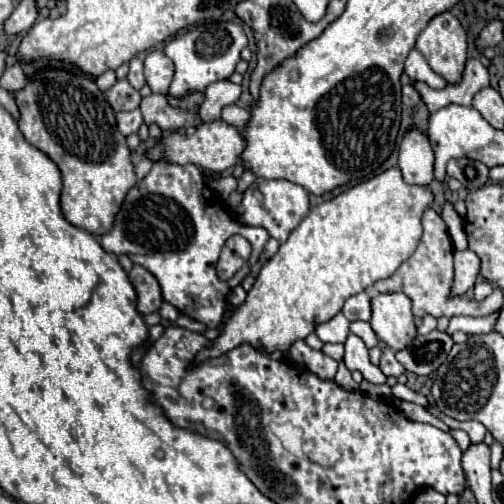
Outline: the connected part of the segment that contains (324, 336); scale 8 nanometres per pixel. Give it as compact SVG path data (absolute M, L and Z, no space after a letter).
M339 312L335 314L331 320L321 322L315 326L315 334L321 342L345 342L347 334L349 334L349 320Z

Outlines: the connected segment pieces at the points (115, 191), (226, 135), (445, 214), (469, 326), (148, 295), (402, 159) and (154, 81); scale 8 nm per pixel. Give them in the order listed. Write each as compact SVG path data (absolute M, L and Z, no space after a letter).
M63 68L43 70L27 82L25 90L15 92L17 106L21 110L19 130L23 132L25 140L47 154L57 168L61 170L63 190L61 190L61 212L63 216L77 228L87 230L93 236L103 236L113 228L113 218L125 200L129 188L135 186L135 170L131 164L131 152L125 144L125 136L117 130L115 112L107 104L103 92L95 86L95 80L87 74L67 72Z
M203 122L197 126L197 132L193 136L187 134L179 134L179 132L171 132L169 136L161 138L153 148L149 148L145 152L145 158L149 158L151 162L173 162L173 164L189 164L193 162L195 166L209 170L209 172L223 172L235 164L241 162L241 152L245 148L245 140L239 134L239 130L227 122Z
M449 202L443 206L441 218L447 224L447 230L453 238L455 250L465 250L467 248L467 236L465 236L465 230L463 230L463 218L453 210L453 206Z
M493 312L489 316L481 316L481 318L473 318L473 316L453 316L447 328L447 334L453 335L457 330L463 330L465 334L487 334L495 328L497 322L497 314Z
M137 264L129 272L129 278L137 290L137 310L141 314L157 312L163 302L157 278L149 270L145 270L143 266L137 266Z
M409 128L399 146L399 168L407 184L429 186L433 180L433 150L425 132Z
M153 50L145 56L143 64L145 64L145 78L151 90L155 94L167 94L175 72L173 62L161 50Z

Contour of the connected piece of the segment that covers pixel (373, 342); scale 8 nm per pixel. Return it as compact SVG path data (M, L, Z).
M351 322L351 332L357 334L367 344L367 348L373 348L379 344L379 338L377 334L373 334L369 322Z

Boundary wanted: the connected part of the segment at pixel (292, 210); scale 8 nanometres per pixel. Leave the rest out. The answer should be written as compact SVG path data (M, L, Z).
M257 178L243 196L238 208L238 220L251 226L263 226L275 240L285 242L285 238L291 234L291 230L301 222L301 218L307 212L309 212L309 194L305 188L301 188L299 184L293 184L289 180L269 182L269 180Z

